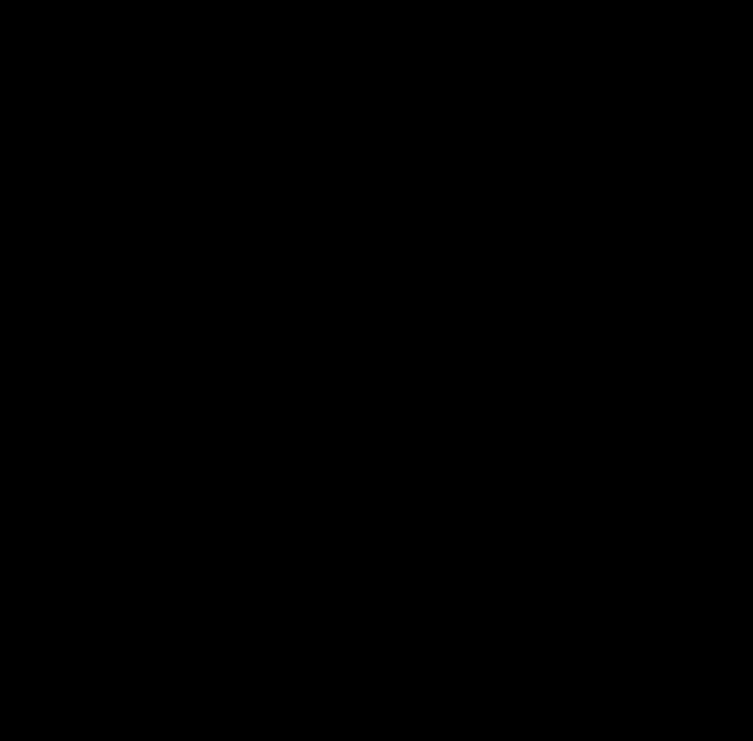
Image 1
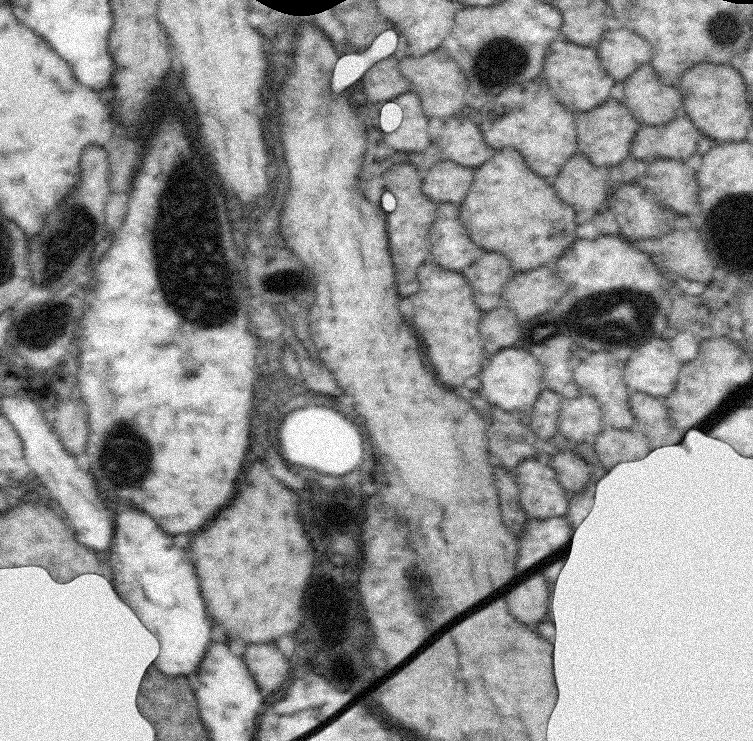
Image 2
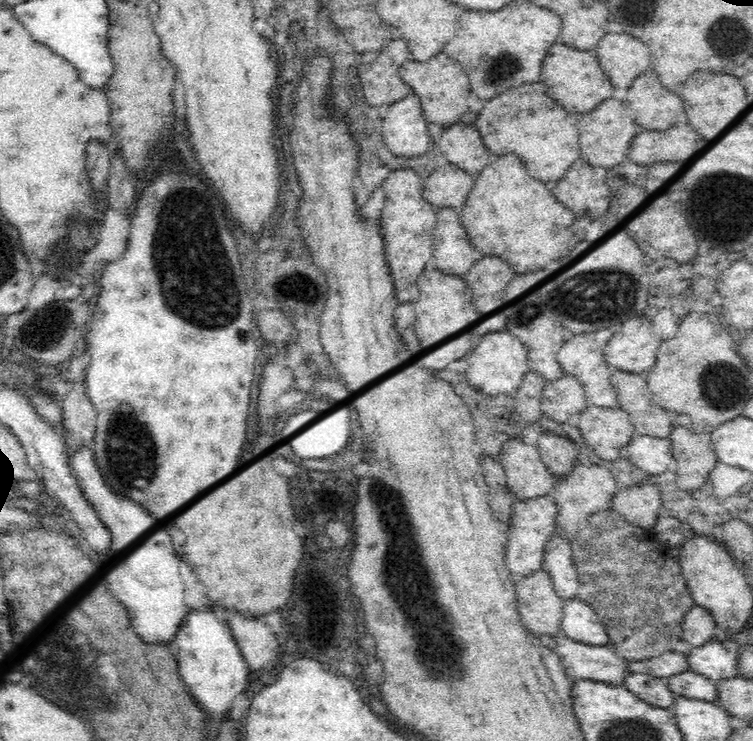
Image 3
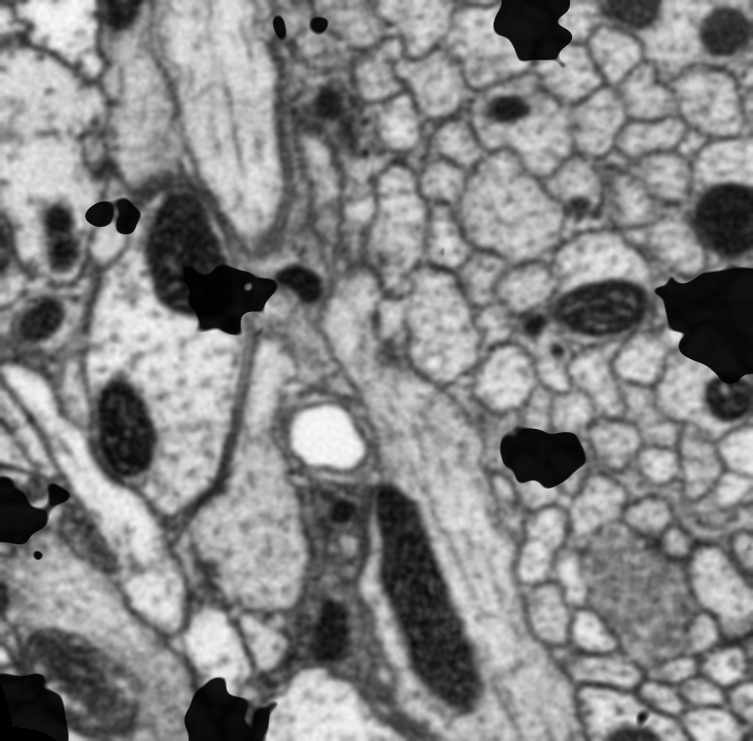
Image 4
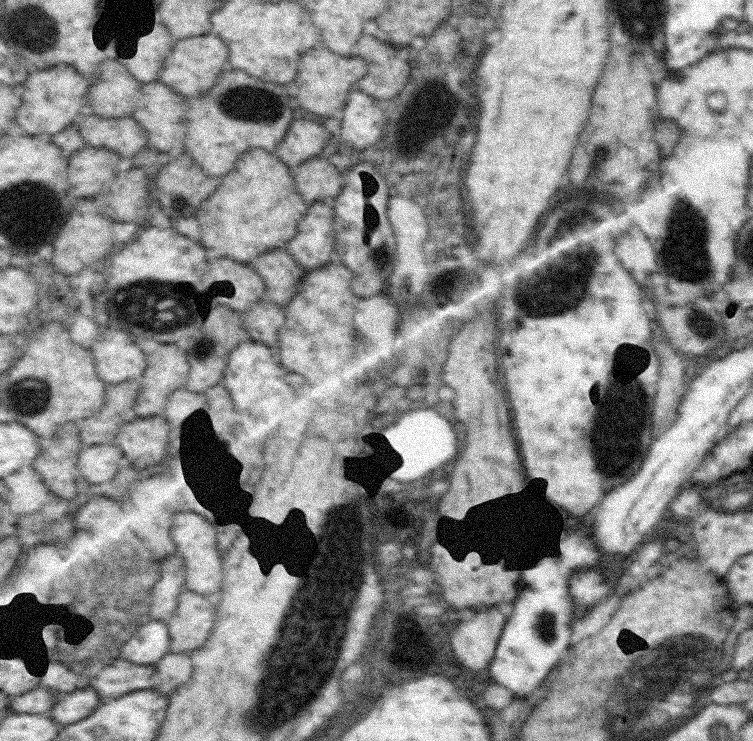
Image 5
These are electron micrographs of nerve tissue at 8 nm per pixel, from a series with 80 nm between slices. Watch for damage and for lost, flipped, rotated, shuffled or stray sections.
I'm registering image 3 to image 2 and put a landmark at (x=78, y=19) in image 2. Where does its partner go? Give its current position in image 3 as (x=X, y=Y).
(x=80, y=20)

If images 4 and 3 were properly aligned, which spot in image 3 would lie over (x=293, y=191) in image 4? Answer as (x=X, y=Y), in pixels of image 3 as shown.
(x=298, y=198)

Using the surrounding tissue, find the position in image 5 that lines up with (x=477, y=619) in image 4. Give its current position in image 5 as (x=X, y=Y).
(x=268, y=624)

